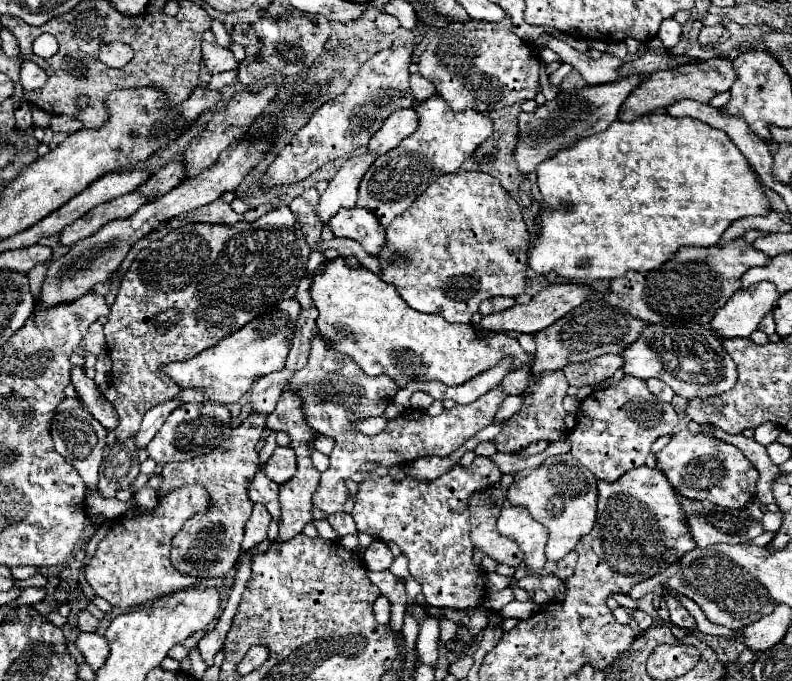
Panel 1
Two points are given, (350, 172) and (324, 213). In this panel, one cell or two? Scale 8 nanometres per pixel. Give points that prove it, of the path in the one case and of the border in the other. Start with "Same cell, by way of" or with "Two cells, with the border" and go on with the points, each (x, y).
Same cell, by way of (339, 193)

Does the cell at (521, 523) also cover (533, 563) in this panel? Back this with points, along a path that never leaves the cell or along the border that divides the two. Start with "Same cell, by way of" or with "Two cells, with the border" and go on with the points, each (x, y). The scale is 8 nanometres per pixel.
Same cell, by way of (532, 544)

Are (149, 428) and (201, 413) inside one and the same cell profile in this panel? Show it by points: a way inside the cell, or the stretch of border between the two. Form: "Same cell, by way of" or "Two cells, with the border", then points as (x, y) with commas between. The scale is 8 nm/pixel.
Two cells, with the border (146, 449), (146, 446), (153, 440), (153, 437), (155, 437), (163, 423), (167, 420), (167, 417), (177, 407), (180, 407), (182, 402)

